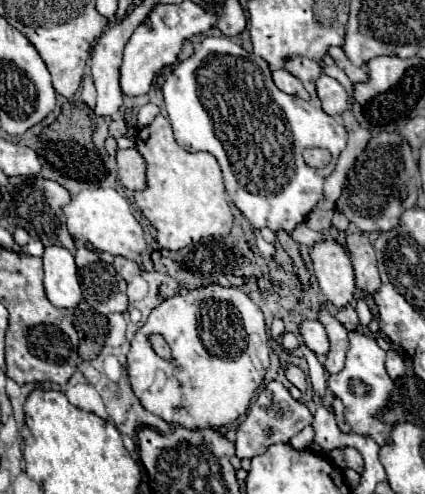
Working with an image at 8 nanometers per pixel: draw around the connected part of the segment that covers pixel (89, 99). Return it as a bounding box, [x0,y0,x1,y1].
[82,77,96,109]

